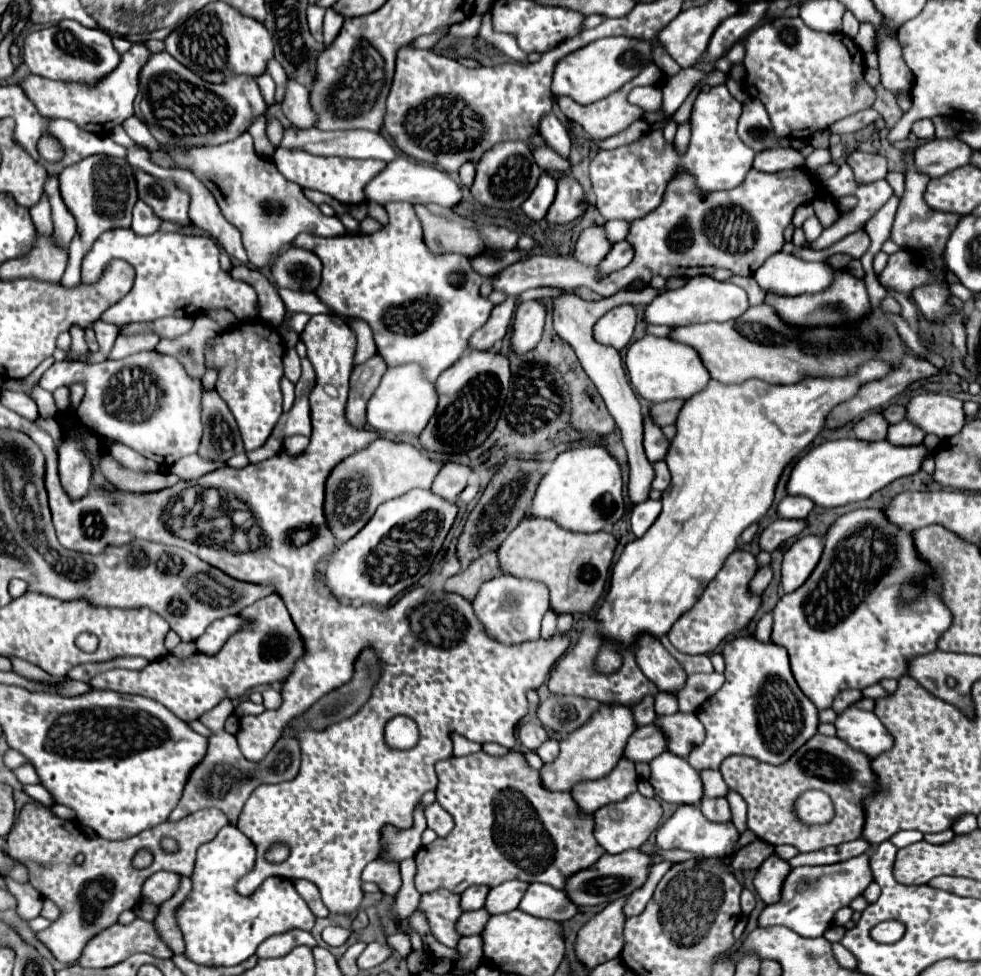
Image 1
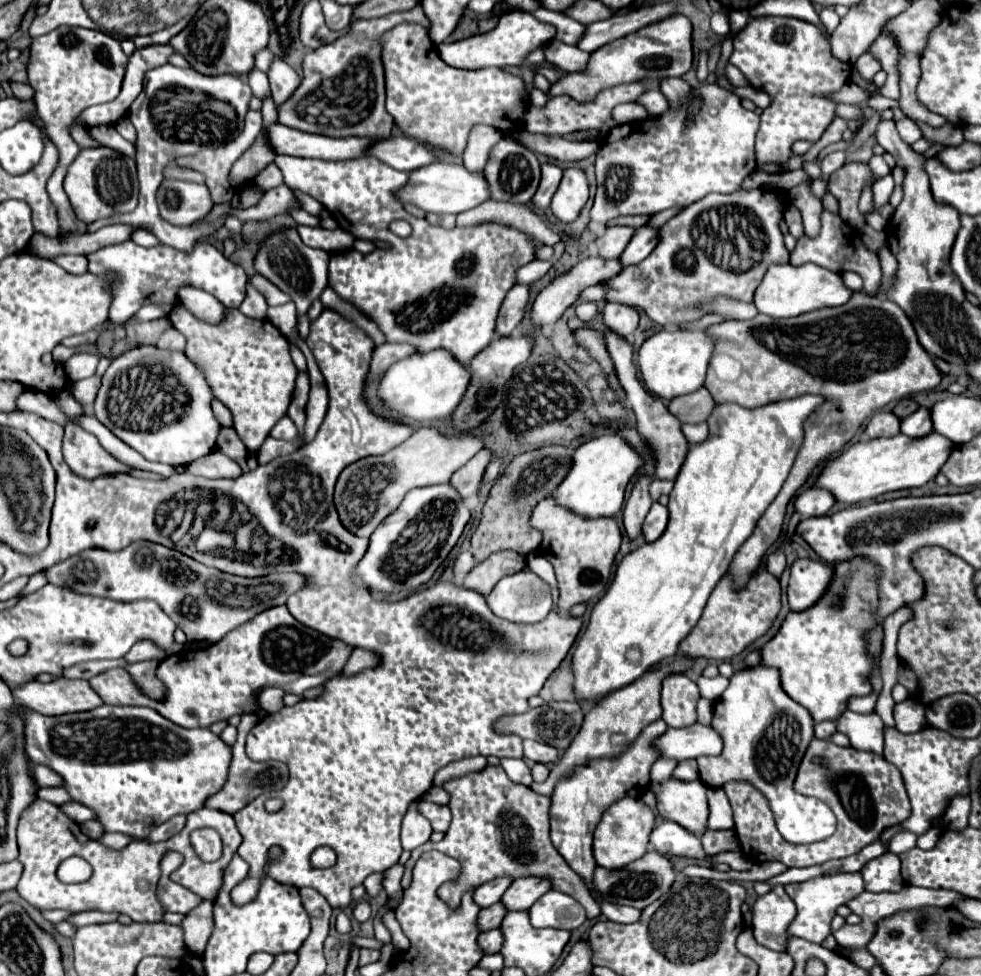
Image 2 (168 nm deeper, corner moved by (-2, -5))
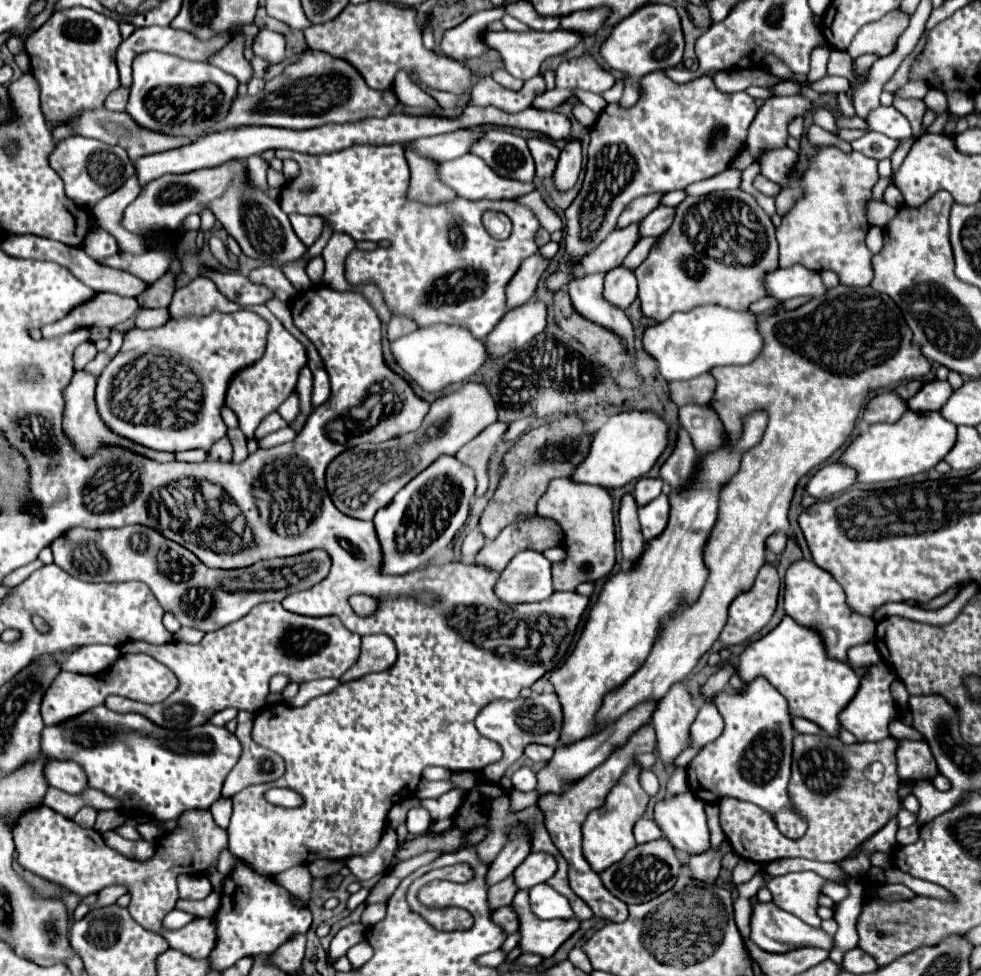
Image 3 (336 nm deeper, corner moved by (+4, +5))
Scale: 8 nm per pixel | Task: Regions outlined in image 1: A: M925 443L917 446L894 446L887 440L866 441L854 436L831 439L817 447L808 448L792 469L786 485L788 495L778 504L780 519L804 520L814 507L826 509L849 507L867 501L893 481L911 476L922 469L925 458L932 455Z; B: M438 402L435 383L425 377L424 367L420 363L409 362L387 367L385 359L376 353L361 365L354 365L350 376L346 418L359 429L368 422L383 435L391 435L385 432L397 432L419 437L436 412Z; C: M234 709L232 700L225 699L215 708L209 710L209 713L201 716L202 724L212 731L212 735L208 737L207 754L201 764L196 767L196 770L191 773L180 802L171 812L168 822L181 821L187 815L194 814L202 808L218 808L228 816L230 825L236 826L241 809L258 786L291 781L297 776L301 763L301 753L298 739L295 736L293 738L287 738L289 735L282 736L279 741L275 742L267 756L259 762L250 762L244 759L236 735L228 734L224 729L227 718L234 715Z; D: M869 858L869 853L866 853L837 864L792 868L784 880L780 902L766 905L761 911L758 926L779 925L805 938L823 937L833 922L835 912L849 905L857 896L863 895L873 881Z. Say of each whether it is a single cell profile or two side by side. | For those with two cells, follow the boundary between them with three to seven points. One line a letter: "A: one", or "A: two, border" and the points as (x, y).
A: two, border (788, 495), (806, 495), (816, 505)
B: two, border (388, 367), (366, 403), (366, 421)
C: one
D: one

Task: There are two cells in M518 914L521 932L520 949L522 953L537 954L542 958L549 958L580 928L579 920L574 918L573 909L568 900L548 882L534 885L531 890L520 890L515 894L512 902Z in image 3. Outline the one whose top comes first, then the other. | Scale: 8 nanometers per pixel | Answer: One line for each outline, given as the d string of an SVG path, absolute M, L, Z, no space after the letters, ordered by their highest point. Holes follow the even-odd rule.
M548 882L534 885L530 890L530 907L544 920L571 919L574 918L573 909L568 900L556 889L549 886Z
M520 890L512 902L518 914L521 932L520 949L522 953L537 954L549 958L580 928L577 918L540 919L530 907L530 890Z

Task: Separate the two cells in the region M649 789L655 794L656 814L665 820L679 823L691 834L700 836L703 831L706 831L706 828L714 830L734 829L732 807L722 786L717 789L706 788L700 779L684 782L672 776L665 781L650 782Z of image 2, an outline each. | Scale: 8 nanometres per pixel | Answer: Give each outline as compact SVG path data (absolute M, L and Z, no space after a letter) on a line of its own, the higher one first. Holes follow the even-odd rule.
M674 776L660 782L650 782L656 798L656 814L675 821L691 834L700 836L708 825L706 786L700 779L684 782Z
M720 786L717 789L706 788L708 798L708 829L734 829L734 817L731 804Z

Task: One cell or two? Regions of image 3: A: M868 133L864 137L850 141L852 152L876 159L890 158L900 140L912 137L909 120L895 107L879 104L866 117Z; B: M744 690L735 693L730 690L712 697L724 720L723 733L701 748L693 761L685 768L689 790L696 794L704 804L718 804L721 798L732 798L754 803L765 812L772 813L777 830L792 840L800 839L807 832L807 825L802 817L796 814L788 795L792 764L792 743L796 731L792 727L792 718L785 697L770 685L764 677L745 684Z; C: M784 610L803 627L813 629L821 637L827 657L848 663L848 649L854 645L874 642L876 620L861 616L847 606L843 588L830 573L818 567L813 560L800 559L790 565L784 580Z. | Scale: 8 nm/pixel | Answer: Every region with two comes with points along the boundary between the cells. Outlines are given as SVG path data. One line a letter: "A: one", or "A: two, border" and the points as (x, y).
A: two, border (869, 130), (874, 130), (899, 140)
B: one
C: one

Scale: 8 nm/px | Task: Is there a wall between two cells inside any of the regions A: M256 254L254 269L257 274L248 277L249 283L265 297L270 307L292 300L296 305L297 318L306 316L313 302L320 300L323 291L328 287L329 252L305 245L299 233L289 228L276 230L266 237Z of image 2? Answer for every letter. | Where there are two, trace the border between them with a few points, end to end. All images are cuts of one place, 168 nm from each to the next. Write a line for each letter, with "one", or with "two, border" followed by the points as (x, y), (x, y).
A: two, border (257, 274), (265, 276), (285, 292), (290, 299)

